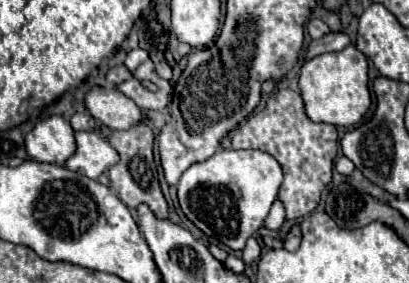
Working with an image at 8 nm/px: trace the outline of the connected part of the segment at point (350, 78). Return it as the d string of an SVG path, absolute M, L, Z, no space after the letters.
M349 44L341 52L327 52L303 62L299 72L299 90L305 114L313 122L325 122L333 126L357 124L371 106L371 94L367 86L367 58Z

